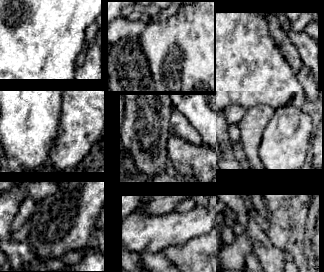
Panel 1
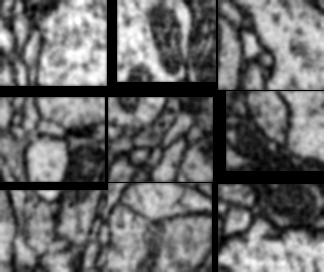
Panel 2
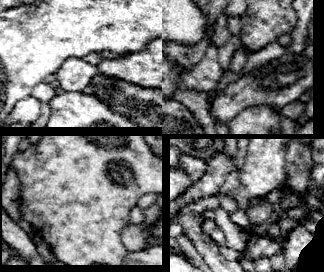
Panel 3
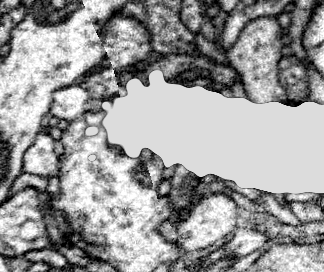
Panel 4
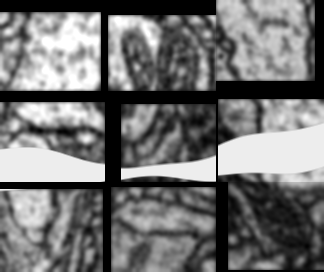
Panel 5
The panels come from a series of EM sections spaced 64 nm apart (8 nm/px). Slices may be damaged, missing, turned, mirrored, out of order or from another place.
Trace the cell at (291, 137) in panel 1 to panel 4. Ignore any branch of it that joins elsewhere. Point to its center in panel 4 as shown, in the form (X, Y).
(214, 217)

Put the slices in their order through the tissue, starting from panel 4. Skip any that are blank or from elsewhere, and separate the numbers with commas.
4, 3, 1, 5, 2

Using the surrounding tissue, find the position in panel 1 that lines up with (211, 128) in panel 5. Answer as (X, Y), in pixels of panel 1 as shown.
(137, 140)

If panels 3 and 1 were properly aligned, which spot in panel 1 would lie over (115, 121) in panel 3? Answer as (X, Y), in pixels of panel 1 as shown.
(154, 82)

